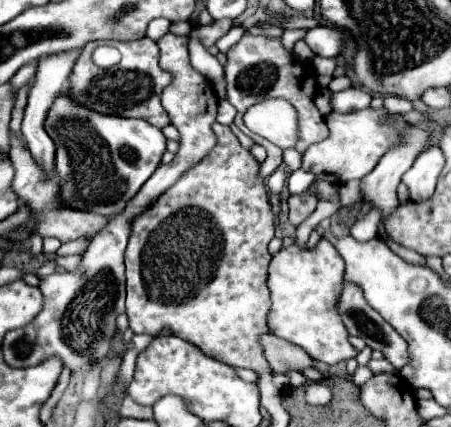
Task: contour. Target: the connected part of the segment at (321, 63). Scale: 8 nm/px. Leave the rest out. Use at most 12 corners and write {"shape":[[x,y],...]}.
{"shape":[[314,58],[312,66],[318,74],[332,76],[334,58]]}

